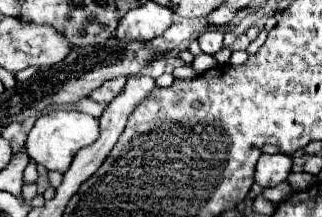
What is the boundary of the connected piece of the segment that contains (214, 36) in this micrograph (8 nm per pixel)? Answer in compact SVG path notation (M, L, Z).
M213 29L201 33L197 41L199 41L201 51L203 51L203 53L209 53L209 55L213 55L213 53L217 53L217 51L223 49L223 33L213 31Z

